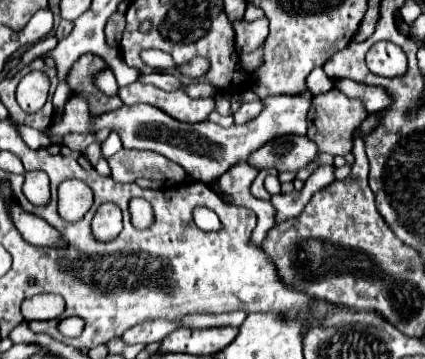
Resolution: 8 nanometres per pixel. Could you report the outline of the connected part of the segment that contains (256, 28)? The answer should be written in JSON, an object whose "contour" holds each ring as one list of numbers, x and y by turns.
{"contour":[[262,17,252,23,236,21,234,31,236,31,236,49,242,53,252,53,264,43,268,35,268,19]]}

